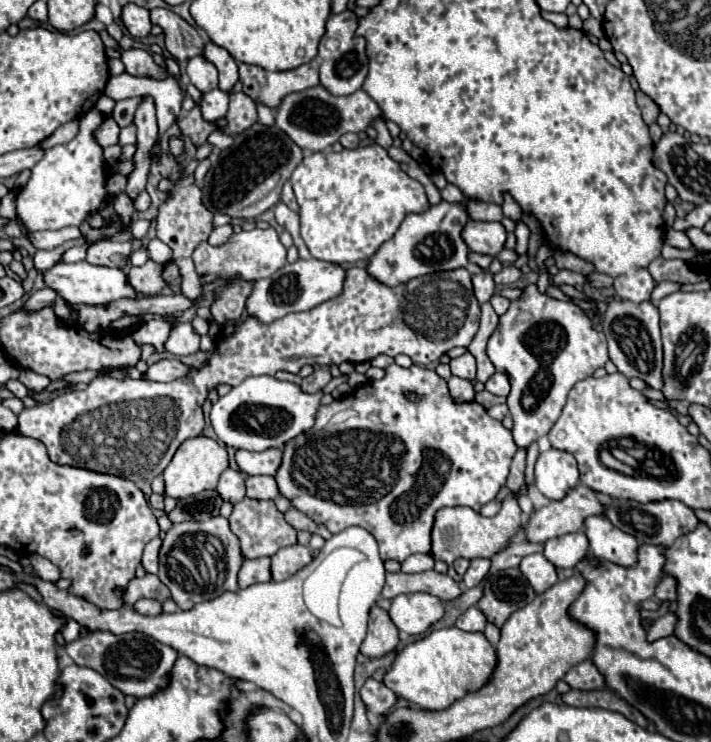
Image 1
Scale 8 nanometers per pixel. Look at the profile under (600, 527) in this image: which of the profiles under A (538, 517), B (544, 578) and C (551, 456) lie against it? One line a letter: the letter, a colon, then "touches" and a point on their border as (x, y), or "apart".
A: touches (591, 516)
B: apart
C: apart

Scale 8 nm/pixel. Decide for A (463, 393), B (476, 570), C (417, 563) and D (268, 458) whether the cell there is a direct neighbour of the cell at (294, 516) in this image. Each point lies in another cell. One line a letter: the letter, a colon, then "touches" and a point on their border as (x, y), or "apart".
A: apart
B: apart
C: apart
D: apart

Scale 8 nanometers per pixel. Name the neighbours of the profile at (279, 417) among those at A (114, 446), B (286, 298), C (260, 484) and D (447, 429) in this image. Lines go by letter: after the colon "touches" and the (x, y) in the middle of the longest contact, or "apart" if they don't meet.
A: touches (251, 376)
B: apart
C: apart
D: touches (306, 431)

